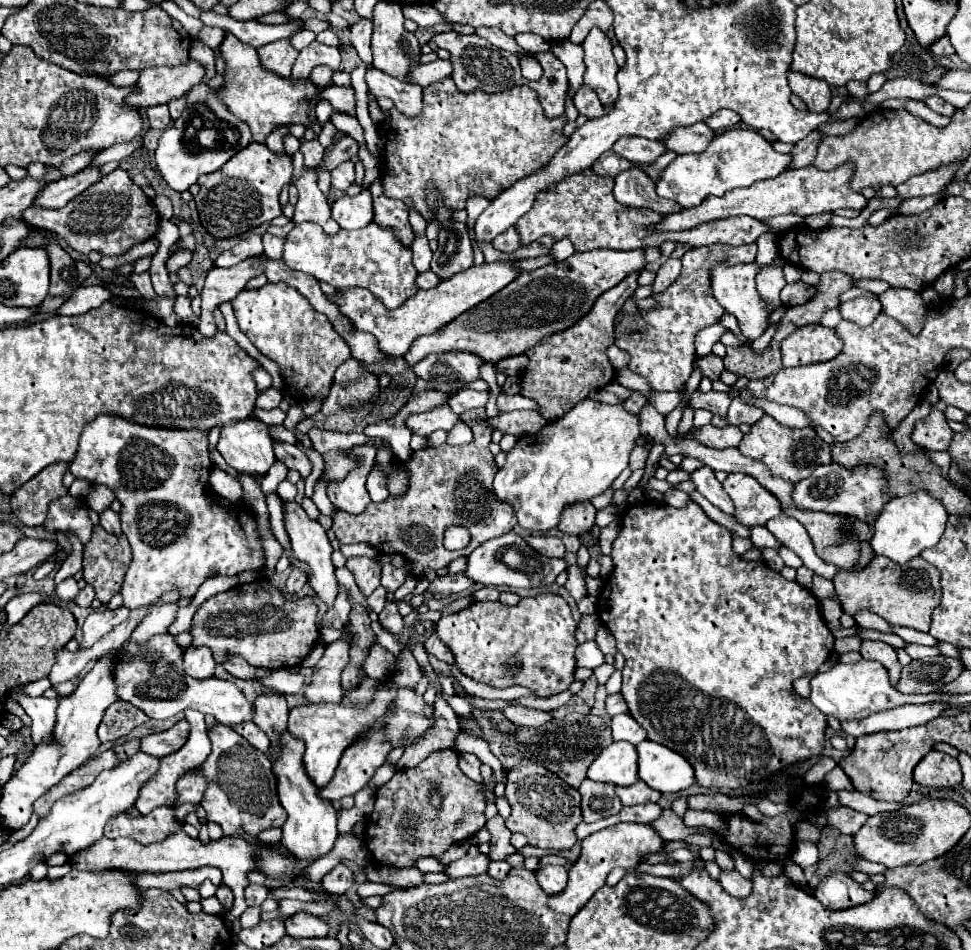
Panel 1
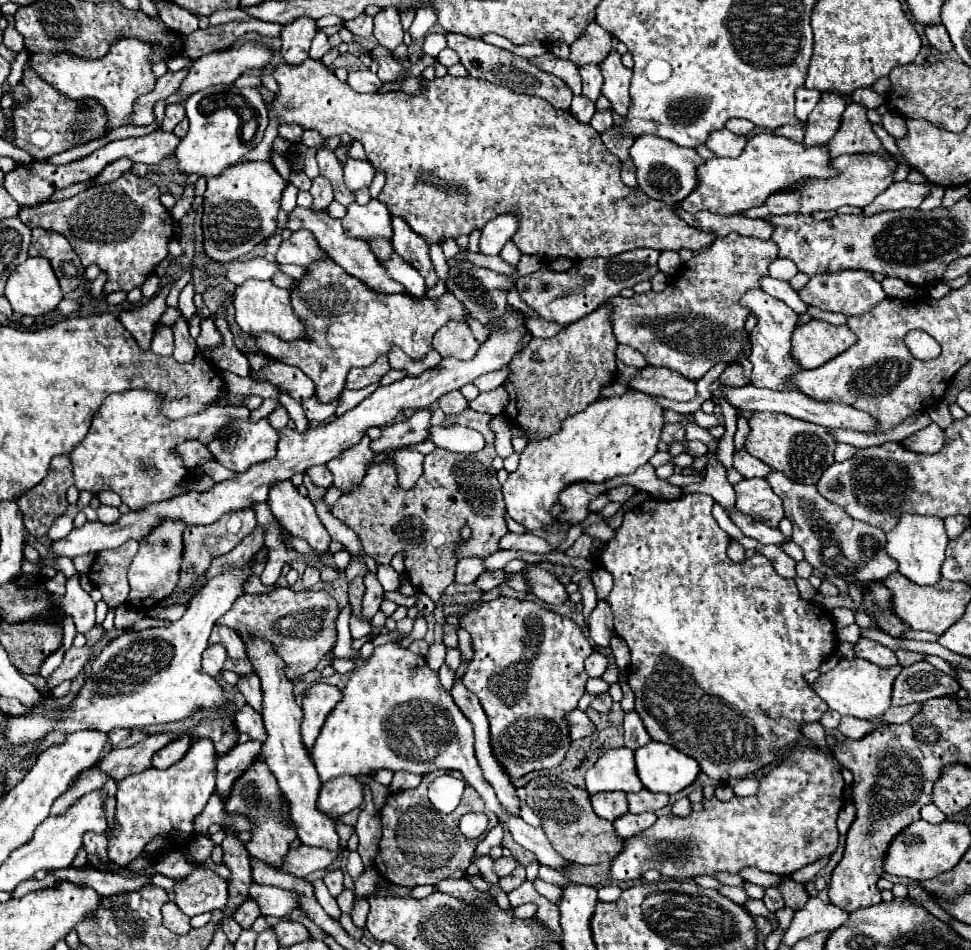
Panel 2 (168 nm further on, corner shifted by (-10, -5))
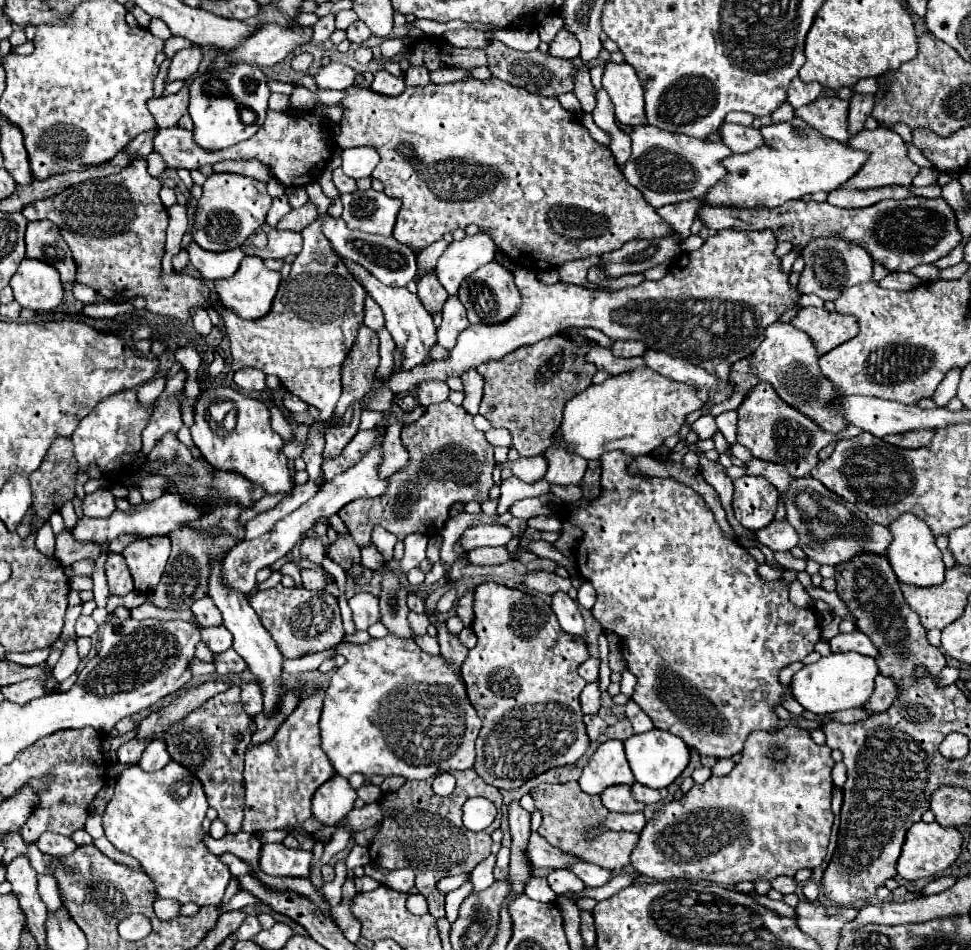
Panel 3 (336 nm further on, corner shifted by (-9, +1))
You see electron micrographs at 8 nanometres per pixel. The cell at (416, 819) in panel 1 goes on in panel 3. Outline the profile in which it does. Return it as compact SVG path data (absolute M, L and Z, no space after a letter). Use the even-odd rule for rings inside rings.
M451 770L449 772L456 778L455 790L447 798L437 798L439 804L435 804L435 794L431 794L431 778L429 780L411 780L405 782L399 790L385 794L383 802L401 802L401 812L395 816L387 816L381 824L381 830L375 834L369 852L373 864L379 864L385 870L401 870L411 868L417 874L415 886L417 890L427 898L429 902L429 914L435 918L443 918L445 914L445 894L437 890L437 882L449 874L461 874L471 872L481 860L485 860L491 854L491 832L500 828L501 806L503 798L497 788L491 788L489 784L483 784L479 776L475 776L473 770ZM471 796L483 796L493 800L498 815L493 824L481 832L471 832L463 826L463 804Z

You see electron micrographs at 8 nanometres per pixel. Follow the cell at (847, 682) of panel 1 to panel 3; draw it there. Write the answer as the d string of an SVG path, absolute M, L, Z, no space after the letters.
M843 652L843 654L829 654L819 658L813 664L803 666L793 678L791 678L791 692L793 698L809 712L813 714L831 714L839 710L849 708L861 708L873 688L875 688L875 676L879 674L875 658L857 654L857 652Z

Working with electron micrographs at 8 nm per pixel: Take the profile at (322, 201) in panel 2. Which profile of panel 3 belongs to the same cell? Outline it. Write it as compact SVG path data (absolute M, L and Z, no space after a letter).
M307 202L303 208L299 208L299 210L291 210L289 214L285 214L281 220L279 220L279 224L277 224L277 228L279 230L293 230L293 232L301 232L305 226L309 226L311 222L315 222L315 208L311 208L311 204Z

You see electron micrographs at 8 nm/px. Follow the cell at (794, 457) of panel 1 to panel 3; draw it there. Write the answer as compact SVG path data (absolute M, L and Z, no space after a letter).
M759 382L749 396L743 400L743 404L737 408L739 422L737 422L737 442L751 450L751 454L759 460L783 464L795 478L809 476L811 468L819 462L817 454L821 448L825 448L829 442L835 442L839 438L853 438L859 436L863 430L857 426L847 426L839 436L831 436L829 432L819 430L819 426L801 412L795 412L789 404L785 404L773 386L769 382Z

